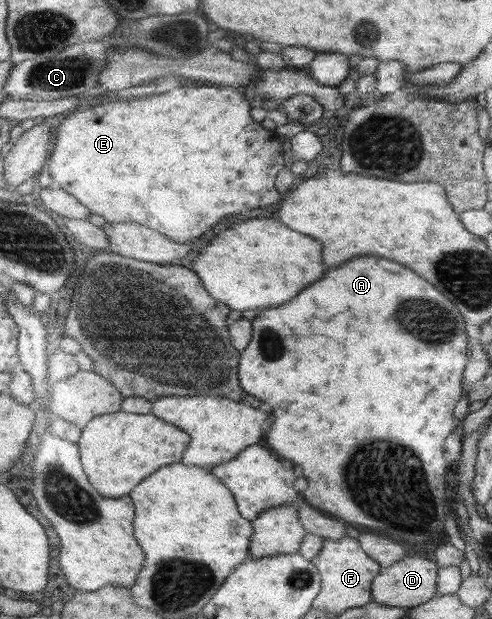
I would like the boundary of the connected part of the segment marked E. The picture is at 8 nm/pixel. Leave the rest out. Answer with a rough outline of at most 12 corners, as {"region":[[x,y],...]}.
{"region":[[244,91],[56,120],[47,169],[107,222],[192,243],[280,204]]}

